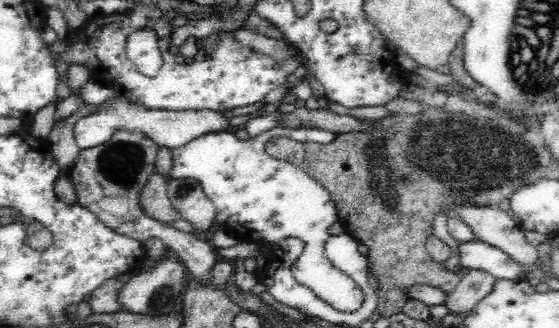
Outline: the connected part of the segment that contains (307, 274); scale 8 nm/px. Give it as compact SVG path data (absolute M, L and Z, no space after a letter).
M277 127L262 132L256 138L238 140L230 132L218 132L199 135L191 142L172 150L172 179L194 178L202 187L206 197L213 202L216 214L214 220L224 224L226 230L233 232L244 241L253 244L264 242L277 243L286 238L294 237L304 241L304 250L290 271L294 279L300 284L309 287L320 300L326 301L340 312L354 312L362 306L364 293L355 281L332 265L325 256L326 240L331 236L328 233L334 222L340 221L337 202L325 190L316 179L307 175L305 171L289 160L281 159L279 156L268 155L267 144L272 138L288 138L296 142L310 142L318 145L330 145L334 142L336 134L320 129L309 127Z

